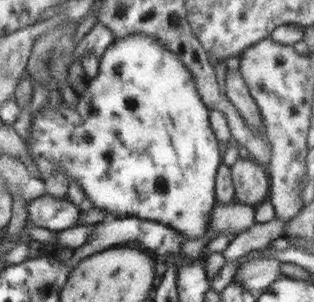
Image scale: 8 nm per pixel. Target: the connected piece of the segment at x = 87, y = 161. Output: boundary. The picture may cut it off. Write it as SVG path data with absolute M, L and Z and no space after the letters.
M136 33L126 37L119 37L105 51L99 61L99 72L95 78L86 79L86 88L82 93L77 93L79 99L76 107L71 109L62 101L60 105L52 105L48 109L44 106L34 116L34 125L30 126L29 154L36 162L37 169L43 178L51 177L58 169L63 170L81 186L85 196L85 204L90 208L107 211L109 218L125 219L133 217L145 221L169 227L179 236L185 239L199 239L205 235L209 227L209 216L213 210L213 179L216 179L217 167L220 167L221 155L219 145L213 137L213 129L209 129L210 121L207 121L207 106L201 103L192 80L191 70L179 60L179 57L171 50L165 48L163 42L150 38L147 34Z

